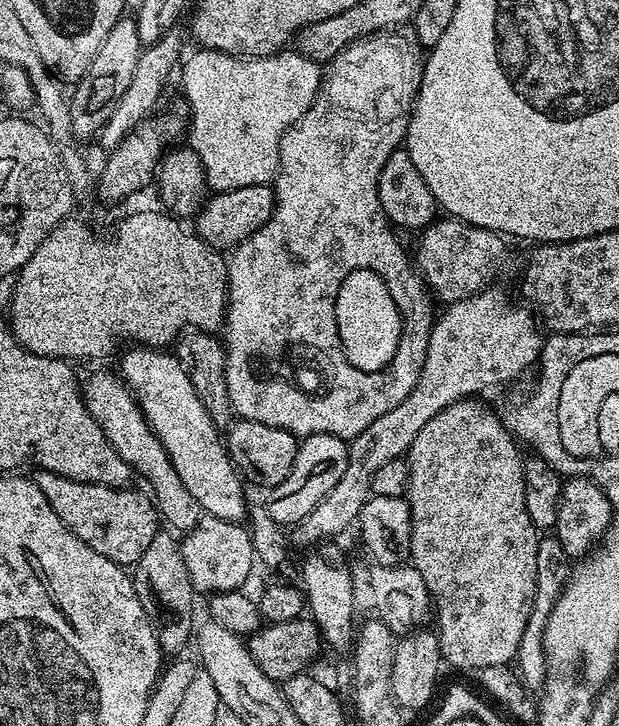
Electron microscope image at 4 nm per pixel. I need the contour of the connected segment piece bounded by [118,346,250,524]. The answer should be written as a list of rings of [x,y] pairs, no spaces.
[[[143,346],[129,348],[132,349],[120,360],[119,375],[168,451],[174,470],[178,470],[178,478],[182,478],[186,490],[190,490],[194,502],[198,502],[201,513],[241,523],[247,517],[250,503],[249,497],[244,497],[245,481],[228,456],[225,437],[216,429],[217,421],[206,410],[202,398],[198,398],[190,374],[186,374],[182,362],[171,351]]]

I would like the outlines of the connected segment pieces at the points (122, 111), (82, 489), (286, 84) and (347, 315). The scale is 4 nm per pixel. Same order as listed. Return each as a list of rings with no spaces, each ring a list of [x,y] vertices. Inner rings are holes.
[[[179,27],[171,28],[166,34],[162,34],[162,38],[158,38],[158,42],[147,45],[141,51],[138,66],[134,66],[134,78],[130,78],[130,86],[126,86],[122,98],[118,98],[118,106],[114,114],[110,114],[110,118],[104,124],[104,129],[100,131],[98,143],[104,147],[104,150],[118,147],[138,125],[144,123],[157,111],[156,103],[164,92],[164,83],[171,78],[172,71],[174,71],[174,76],[182,60],[180,51],[184,48],[184,36],[180,31]]]
[[[37,471],[34,476],[38,490],[46,494],[50,510],[62,518],[62,522],[90,550],[98,550],[103,556],[109,556],[121,566],[135,566],[138,558],[146,554],[150,542],[154,542],[156,533],[161,531],[162,517],[156,511],[151,495],[143,496],[132,492],[131,487],[111,488],[101,484],[87,484],[70,478],[56,476],[53,472]]]
[[[196,50],[200,52],[196,52],[193,54],[192,57],[185,59],[182,64],[182,71],[179,73],[180,80],[184,84],[188,84],[184,88],[184,96],[188,99],[188,108],[192,111],[192,120],[190,116],[190,123],[187,125],[186,128],[186,140],[190,147],[194,150],[194,154],[198,154],[198,158],[202,162],[202,170],[204,171],[204,180],[207,182],[209,189],[213,193],[217,192],[229,192],[230,190],[238,190],[242,186],[262,186],[263,184],[272,184],[276,178],[276,171],[278,170],[278,166],[280,165],[280,139],[286,134],[286,130],[290,130],[290,126],[294,126],[294,122],[298,122],[298,118],[302,118],[302,114],[306,114],[306,110],[310,110],[310,106],[314,102],[314,98],[318,94],[318,86],[320,85],[320,78],[322,75],[322,68],[317,61],[311,60],[308,56],[304,56],[298,50],[291,50],[292,52],[288,52],[289,50],[281,50],[279,52],[275,52],[273,56],[250,56],[250,57],[243,57],[241,55],[238,56],[231,56],[229,52],[225,52],[223,50]]]
[[[354,270],[344,278],[334,300],[334,320],[340,352],[346,366],[350,366],[350,372],[374,376],[386,372],[394,358],[398,360],[398,352],[408,326],[406,310],[400,306],[402,298],[396,296],[394,300],[388,286],[372,272]]]

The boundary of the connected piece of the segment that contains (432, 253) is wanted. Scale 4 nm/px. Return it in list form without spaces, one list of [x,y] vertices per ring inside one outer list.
[[[437,218],[419,236],[414,264],[433,297],[441,296],[444,302],[465,300],[495,281],[492,279],[500,268],[500,255],[504,252],[505,244],[497,233],[471,227],[455,218]]]

